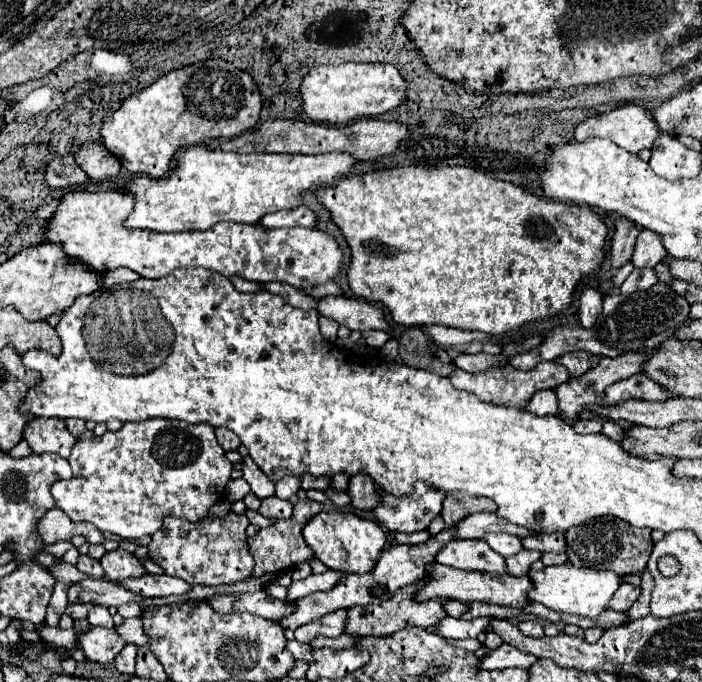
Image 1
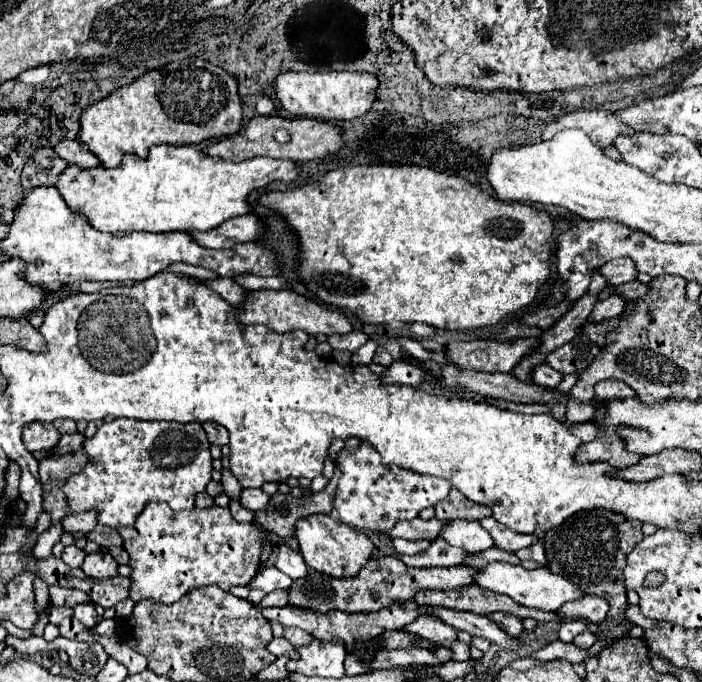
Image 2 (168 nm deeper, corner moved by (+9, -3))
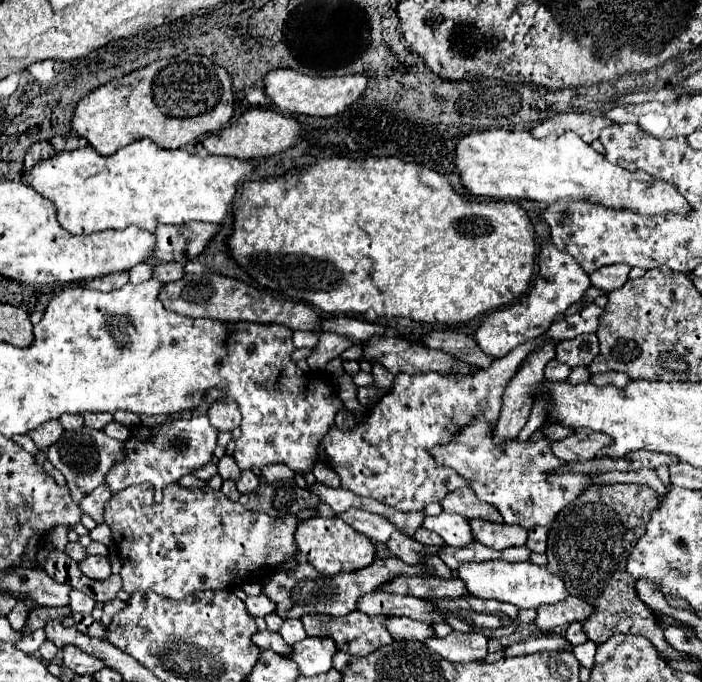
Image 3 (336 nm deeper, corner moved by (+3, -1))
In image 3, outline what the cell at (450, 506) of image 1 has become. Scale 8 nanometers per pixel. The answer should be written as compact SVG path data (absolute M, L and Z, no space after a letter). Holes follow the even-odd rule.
M461 487L461 489L455 489L453 493L449 493L443 501L443 511L447 513L459 513L459 515L465 515L469 519L475 519L475 517L481 517L481 519L487 519L487 521L503 521L501 513L497 513L497 509L485 501L479 501L473 491L469 487Z

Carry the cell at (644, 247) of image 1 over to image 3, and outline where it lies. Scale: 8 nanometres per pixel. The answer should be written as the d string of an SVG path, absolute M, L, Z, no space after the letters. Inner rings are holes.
M607 265L603 269L597 269L589 279L597 289L613 291L625 285L625 281L629 279L629 271L631 271L629 265Z

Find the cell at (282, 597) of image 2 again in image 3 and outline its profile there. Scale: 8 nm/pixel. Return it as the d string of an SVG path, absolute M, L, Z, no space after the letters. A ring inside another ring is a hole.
M265 595L247 597L245 599L245 605L247 605L247 611L253 617L265 617L265 615L273 613L273 601L269 601L269 597L265 597Z

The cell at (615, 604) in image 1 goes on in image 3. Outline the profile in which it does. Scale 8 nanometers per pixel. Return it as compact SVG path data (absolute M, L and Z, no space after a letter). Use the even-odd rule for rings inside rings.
M569 595L565 601L557 605L541 605L537 609L535 625L541 629L553 629L557 625L569 625L573 621L585 621L589 615L593 615L593 607L585 603L583 599Z

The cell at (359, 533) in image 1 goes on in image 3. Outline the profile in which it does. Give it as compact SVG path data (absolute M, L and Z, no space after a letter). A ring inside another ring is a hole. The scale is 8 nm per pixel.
M319 515L303 519L295 531L295 543L301 553L301 557L311 563L317 571L337 575L337 573L351 573L361 567L369 567L375 559L375 545L369 541L369 537L357 533L341 521L339 517L333 519L323 519Z

